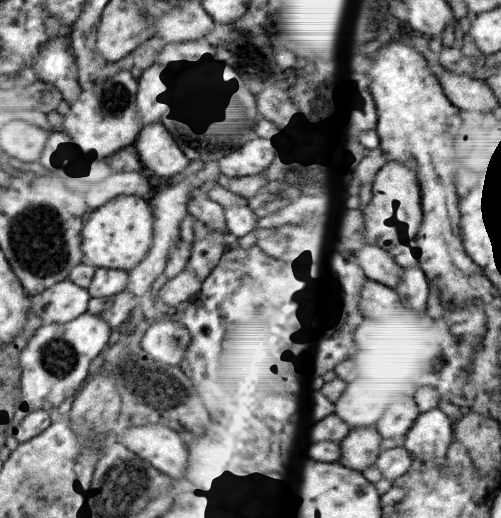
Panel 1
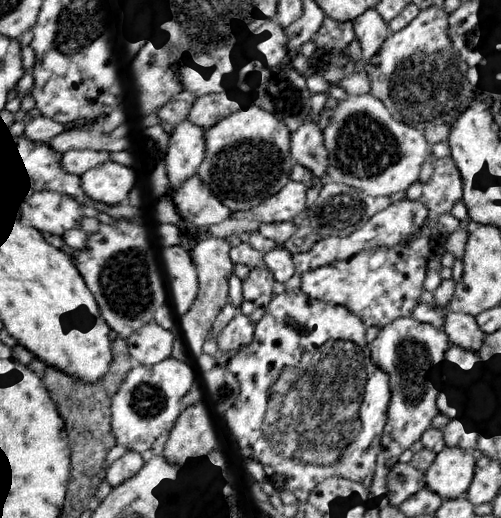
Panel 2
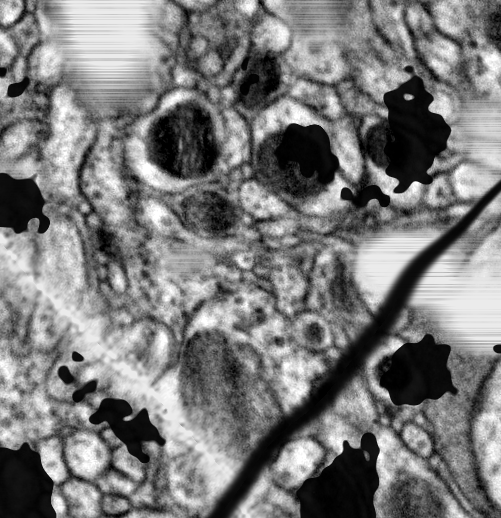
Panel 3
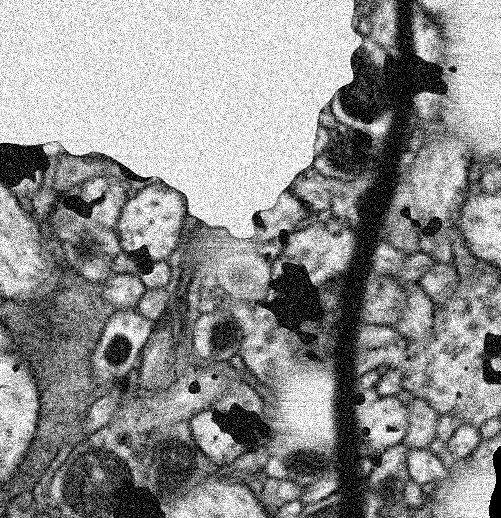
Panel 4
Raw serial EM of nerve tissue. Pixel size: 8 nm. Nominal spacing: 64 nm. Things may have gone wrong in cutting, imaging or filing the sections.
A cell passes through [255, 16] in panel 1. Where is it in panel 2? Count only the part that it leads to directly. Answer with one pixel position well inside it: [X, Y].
[298, 33]

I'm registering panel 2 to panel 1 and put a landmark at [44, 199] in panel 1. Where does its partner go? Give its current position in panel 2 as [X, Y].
[133, 240]

